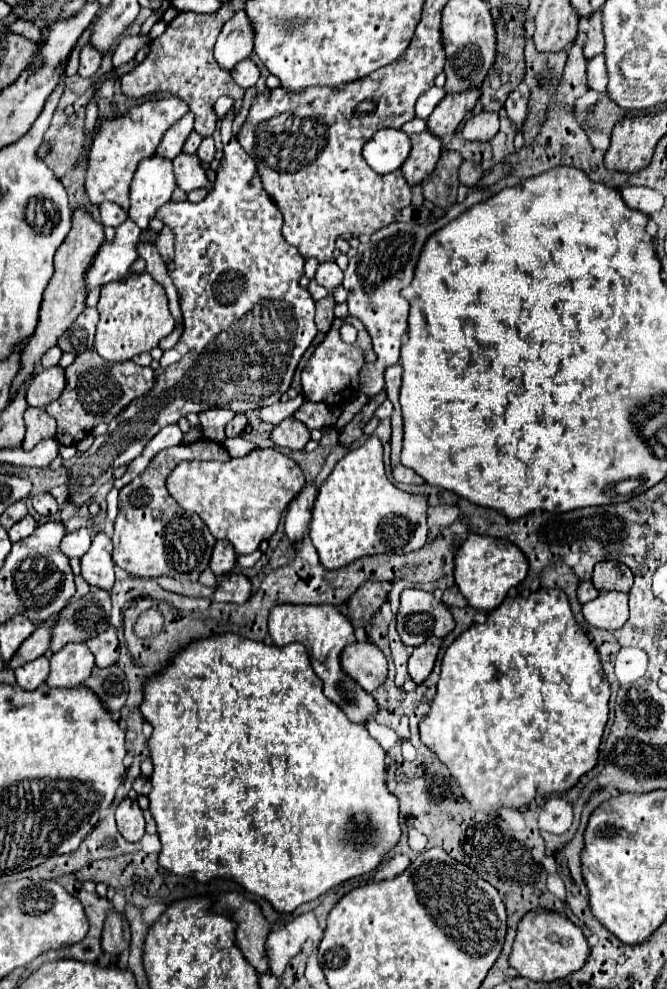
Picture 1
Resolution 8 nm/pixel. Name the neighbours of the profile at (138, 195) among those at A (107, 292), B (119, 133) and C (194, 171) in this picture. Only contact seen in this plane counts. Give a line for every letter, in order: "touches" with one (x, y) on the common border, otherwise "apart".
A: apart
B: touches (133, 177)
C: touches (173, 174)

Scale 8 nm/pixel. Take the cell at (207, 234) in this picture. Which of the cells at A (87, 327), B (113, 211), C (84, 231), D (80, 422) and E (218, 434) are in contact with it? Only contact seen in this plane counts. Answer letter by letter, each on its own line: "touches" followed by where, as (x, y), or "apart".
A: apart
B: apart
C: apart
D: touches (134, 400)
E: touches (218, 407)

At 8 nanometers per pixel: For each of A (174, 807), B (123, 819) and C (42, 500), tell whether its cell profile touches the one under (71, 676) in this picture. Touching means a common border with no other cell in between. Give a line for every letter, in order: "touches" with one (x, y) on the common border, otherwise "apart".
A: apart
B: apart
C: apart

